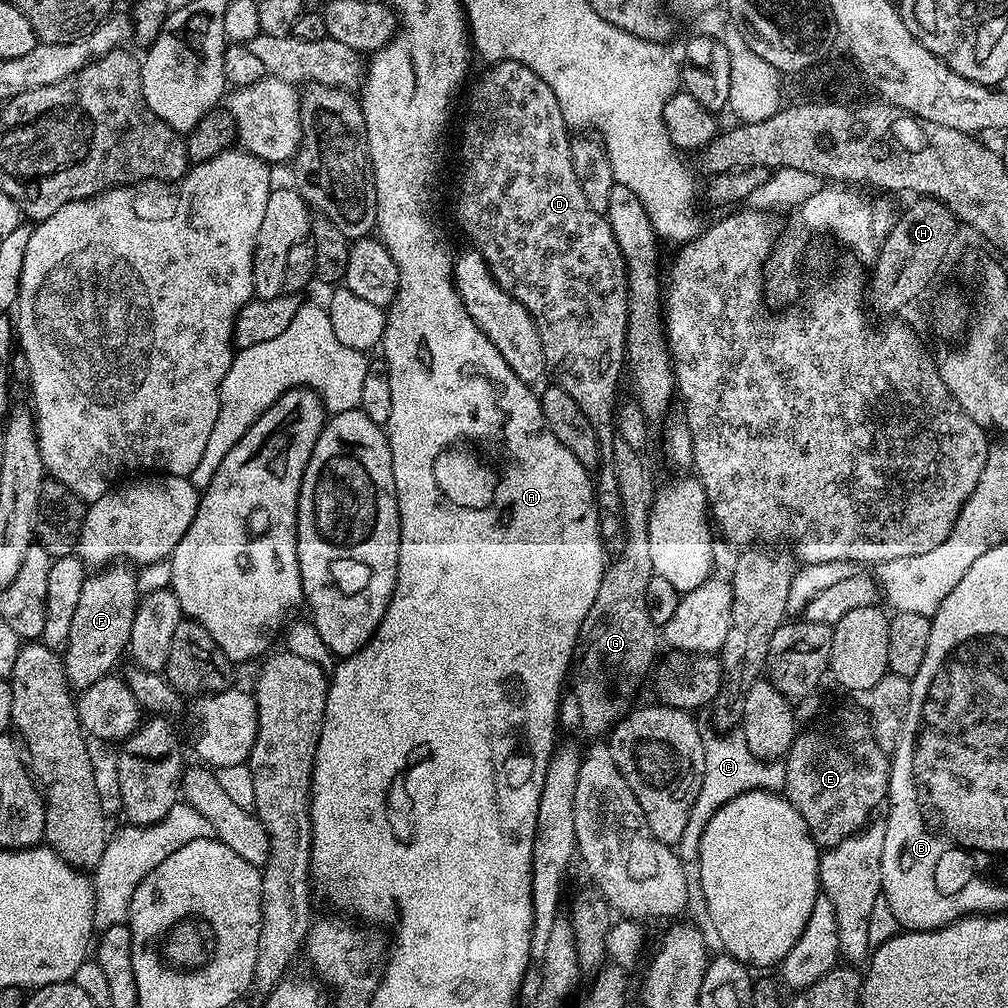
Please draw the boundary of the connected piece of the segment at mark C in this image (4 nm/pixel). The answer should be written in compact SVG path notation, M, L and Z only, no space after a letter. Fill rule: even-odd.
M732 730L727 734L718 735L722 736L705 735L703 737L704 777L700 783L698 798L694 798L694 806L690 806L690 818L686 818L686 830L682 830L682 838L678 838L678 842L674 845L674 851L679 856L680 863L685 866L691 866L691 864L692 866L699 865L702 834L706 830L710 818L714 818L714 814L718 814L718 810L722 810L722 806L726 806L726 802L730 802L735 796L741 796L744 792L759 790L761 792L775 792L780 794L784 791L786 770L784 769L783 763L760 760L754 754L750 754L750 746L746 746L746 738L743 732L739 730Z

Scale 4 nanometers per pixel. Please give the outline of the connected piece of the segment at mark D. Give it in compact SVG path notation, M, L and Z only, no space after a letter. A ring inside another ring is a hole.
M501 60L493 63L489 72L480 76L480 81L472 88L468 96L468 109L464 112L464 125L460 128L460 168L464 177L460 180L460 193L456 196L456 220L460 223L462 231L468 235L468 240L473 249L482 254L486 263L492 260L489 268L496 264L496 272L492 275L506 289L510 295L532 316L538 330L538 338L542 342L542 355L545 365L556 375L555 383L586 414L586 418L593 424L600 424L600 428L608 428L608 419L614 416L617 407L616 387L620 384L620 371L626 368L625 344L628 334L628 288L627 270L625 260L615 241L614 230L605 213L592 209L590 202L586 202L586 194L582 194L582 186L578 186L578 174L574 174L574 162L570 158L570 129L568 123L562 118L562 110L558 106L558 98L554 98L554 90L530 70L530 66L522 66L517 60Z

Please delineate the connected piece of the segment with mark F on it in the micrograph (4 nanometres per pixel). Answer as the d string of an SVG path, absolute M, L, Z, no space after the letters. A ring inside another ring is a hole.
M113 562L87 577L82 586L82 594L78 597L78 607L74 610L73 625L70 626L70 638L64 647L62 659L64 673L68 679L68 687L73 690L83 690L94 686L103 676L109 675L112 668L128 652L130 642L130 630L134 626L134 614L136 606L141 599L141 589L136 589L136 576L131 572L133 569L124 562Z

